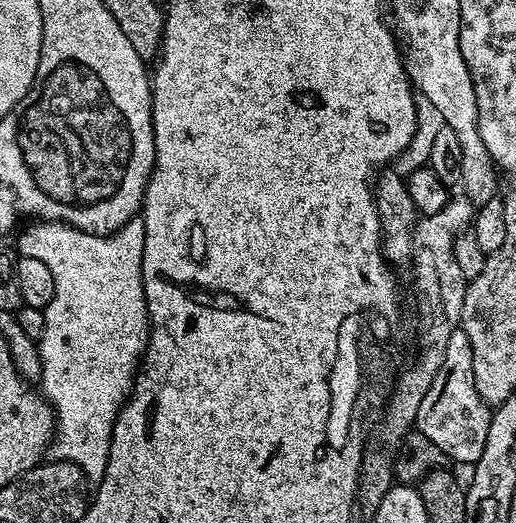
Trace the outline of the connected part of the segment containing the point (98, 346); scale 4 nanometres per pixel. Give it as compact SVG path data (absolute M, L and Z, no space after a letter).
M136 217L112 235L85 233L68 223L35 221L28 227L31 228L19 239L18 250L45 261L55 282L53 301L42 308L44 335L37 342L39 367L43 370L41 394L55 412L55 433L49 444L49 455L52 460L64 459L82 467L88 480L98 481L105 473L115 418L130 396L143 352L147 350L147 338L151 336L143 288L145 225L142 218Z

